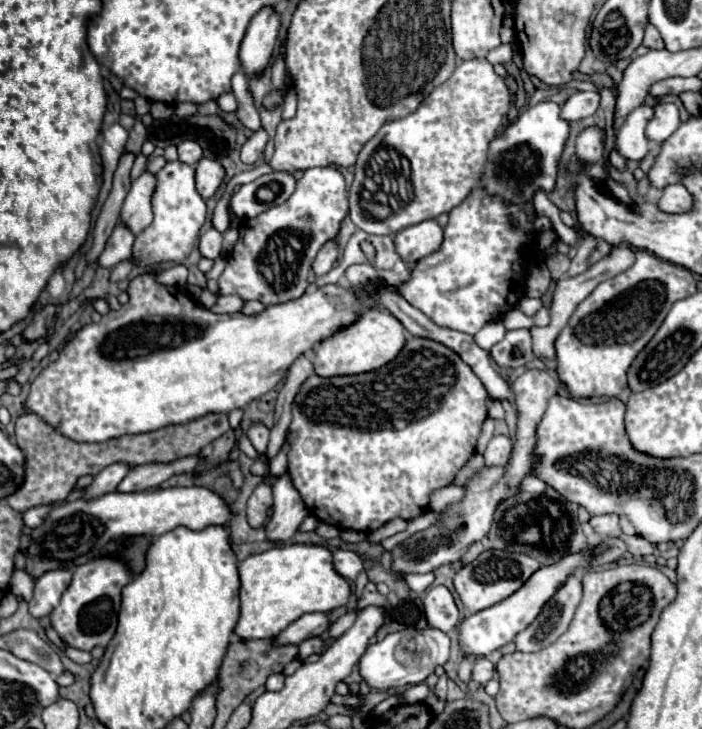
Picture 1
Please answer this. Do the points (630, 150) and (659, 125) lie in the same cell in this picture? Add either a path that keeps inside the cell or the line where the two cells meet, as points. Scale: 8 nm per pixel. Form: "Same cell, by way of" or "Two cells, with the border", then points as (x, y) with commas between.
Two cells, with the border (652, 144), (645, 135), (645, 129), (647, 128), (647, 123), (649, 123), (649, 121), (651, 121), (651, 119), (653, 118), (654, 108)

